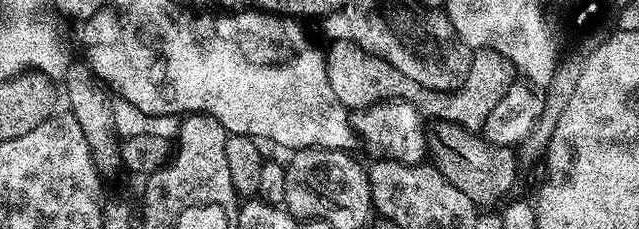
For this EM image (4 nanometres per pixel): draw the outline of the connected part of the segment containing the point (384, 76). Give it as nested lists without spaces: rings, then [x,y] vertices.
[[[347,38],[336,40],[326,48],[324,66],[330,90],[334,90],[334,98],[338,98],[338,102],[342,102],[346,109],[361,110],[373,108],[376,104],[386,104],[390,100],[401,100],[417,108],[420,115],[429,121],[456,124],[469,130],[482,128],[490,110],[494,109],[496,102],[501,101],[518,76],[505,56],[489,48],[478,48],[472,53],[470,70],[464,81],[450,92],[439,92],[423,88],[421,84],[414,82],[414,78],[406,78],[402,70],[390,66],[390,62],[363,52]]]

